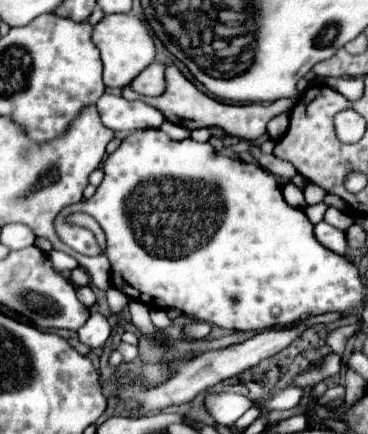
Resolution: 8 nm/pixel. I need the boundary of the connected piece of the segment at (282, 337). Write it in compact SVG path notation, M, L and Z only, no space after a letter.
M324 313L324 315L318 315L318 317L310 317L310 319L306 319L306 321L298 323L298 325L294 325L294 327L266 329L266 331L254 335L252 339L240 343L240 345L230 345L230 347L226 347L226 349L208 351L208 353L204 353L204 355L200 355L200 357L194 357L192 361L188 361L190 357L182 357L182 359L178 359L178 361L174 361L174 363L170 365L170 375L174 375L176 371L178 371L178 373L176 373L174 377L170 377L166 383L162 383L162 385L150 389L148 393L144 393L144 395L140 397L140 401L138 401L138 405L140 405L142 411L162 411L162 409L166 409L166 407L170 407L170 405L188 403L188 401L192 401L198 393L204 393L204 391L210 389L212 385L216 385L216 383L220 383L220 381L224 381L224 379L228 379L228 377L234 377L234 375L242 373L244 369L250 369L250 367L258 365L258 363L260 363L262 359L266 359L266 357L272 357L272 355L280 353L280 351L286 349L292 341L296 341L306 329L310 329L310 327L314 327L314 325L326 325L326 323L338 321L338 319L342 319L342 317L346 317L346 315L344 315L344 313Z

